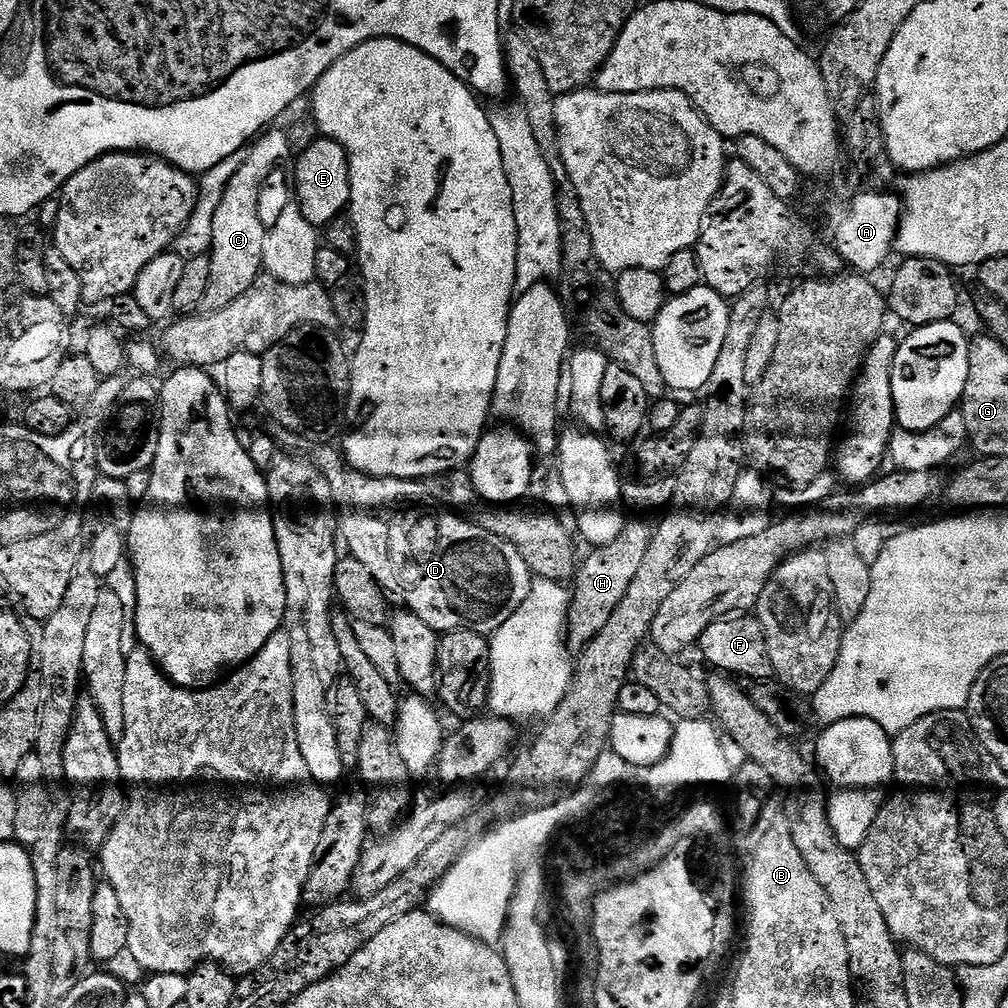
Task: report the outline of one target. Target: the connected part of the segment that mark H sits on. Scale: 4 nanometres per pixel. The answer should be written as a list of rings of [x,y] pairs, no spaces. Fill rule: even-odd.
[[[636,518],[636,521],[625,523],[622,534],[609,544],[591,549],[588,557],[583,557],[574,578],[569,607],[566,642],[571,649],[582,650],[585,645],[610,622],[610,614],[622,602],[626,590],[630,590],[630,582],[638,575],[642,562],[646,559],[646,550],[652,541],[653,525],[647,524],[647,519]]]

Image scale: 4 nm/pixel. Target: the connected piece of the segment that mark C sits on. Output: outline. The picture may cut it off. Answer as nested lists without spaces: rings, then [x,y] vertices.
[[[265,131],[251,145],[252,153],[247,153],[244,165],[237,170],[234,178],[230,178],[226,194],[222,196],[222,206],[218,206],[218,214],[214,214],[210,286],[204,299],[205,309],[215,310],[230,306],[230,302],[234,302],[238,294],[246,294],[246,290],[250,290],[250,286],[262,275],[266,220],[264,224],[260,217],[260,191],[263,190],[264,183],[271,178],[272,171],[292,156],[287,131],[272,131]]]

